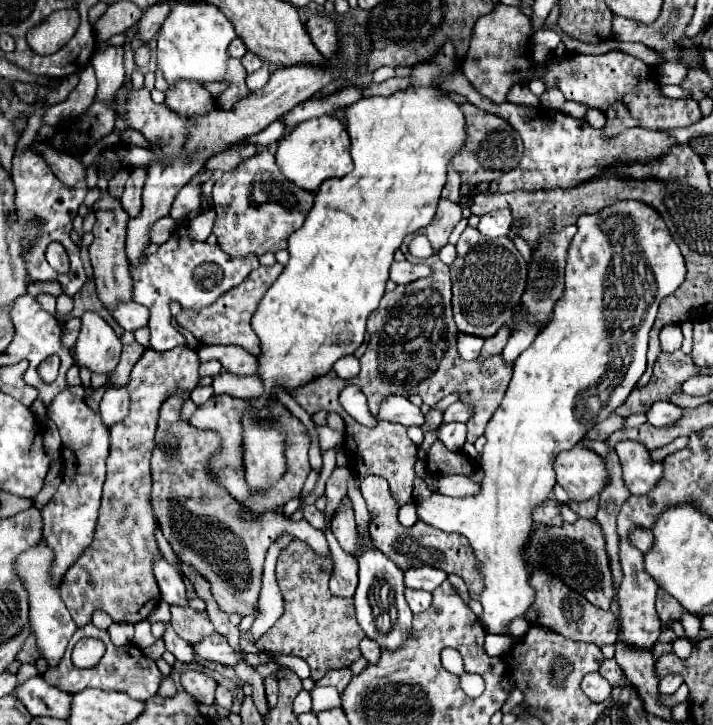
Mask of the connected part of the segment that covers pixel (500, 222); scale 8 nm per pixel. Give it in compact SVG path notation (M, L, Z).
M502 208L502 210L494 210L494 212L488 212L480 218L480 224L478 224L478 230L484 234L484 236L490 236L490 238L498 238L498 236L504 236L504 232L508 232L512 224L512 212L508 208Z

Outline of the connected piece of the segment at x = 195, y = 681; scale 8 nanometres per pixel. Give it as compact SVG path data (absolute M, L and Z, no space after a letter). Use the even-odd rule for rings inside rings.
M186 670L182 674L182 686L198 702L202 702L202 704L214 704L214 692L216 692L218 682L210 674L198 672L198 670Z

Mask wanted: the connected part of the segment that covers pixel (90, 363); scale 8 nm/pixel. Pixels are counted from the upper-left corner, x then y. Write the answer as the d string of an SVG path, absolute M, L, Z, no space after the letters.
M86 310L82 314L82 330L78 342L72 350L80 366L90 368L92 372L110 374L120 360L122 342L102 316Z

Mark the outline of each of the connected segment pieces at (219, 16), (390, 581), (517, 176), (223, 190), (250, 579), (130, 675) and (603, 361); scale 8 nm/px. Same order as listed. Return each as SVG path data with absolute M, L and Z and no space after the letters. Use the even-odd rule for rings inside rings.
M174 4L170 16L158 32L156 62L158 70L174 90L178 80L196 80L198 84L218 82L226 74L228 44L236 38L232 22L214 4Z
M378 550L364 552L364 556L360 556L360 560L358 560L358 564L360 564L360 582L358 582L358 588L354 594L358 624L370 640L378 642L380 646L384 646L388 650L394 650L394 648L398 650L406 640L410 640L414 636L412 610L408 608L408 604L404 600L402 570L396 568L396 564L392 564L392 560L388 560ZM390 612L396 612L396 622L388 628L388 626L384 626L382 620L390 620L392 618Z
M462 72L452 74L442 82L442 88L452 90L456 94L466 96L468 102L474 106L502 116L512 122L512 126L520 132L524 140L524 156L518 164L518 168L502 174L500 178L492 180L488 186L488 192L512 192L512 190L550 190L550 188L572 188L584 180L590 180L592 176L604 174L604 168L608 164L614 164L618 160L634 162L644 158L654 158L658 154L668 152L672 144L676 144L674 138L648 130L648 128L626 128L616 138L604 138L602 128L590 126L584 118L574 118L556 110L550 110L546 106L520 106L520 104L504 104L496 106L490 100L484 100L472 84L468 84L466 76Z
M260 152L242 160L236 168L222 172L214 182L212 202L216 210L214 234L218 236L218 246L230 256L244 256L248 252L260 256L286 248L288 236L304 224L314 194L294 188L294 184L282 176L274 156L270 152Z
M176 388L176 392L172 396L168 396L160 408L160 420L158 420L158 428L156 428L156 448L152 452L152 506L154 506L154 514L156 514L156 520L160 522L160 528L166 536L166 540L170 542L174 554L184 564L192 566L200 576L204 576L210 582L210 590L214 592L214 600L218 602L218 606L226 614L240 612L242 616L246 616L252 612L252 608L256 608L260 582L262 582L264 556L266 556L268 546L276 540L276 536L280 536L286 530L294 538L310 544L318 556L330 556L328 542L326 542L324 532L310 526L306 520L292 522L290 518L278 516L274 512L264 512L260 516L250 516L250 518L242 520L242 514L240 514L242 506L238 504L238 500L234 500L230 496L230 492L224 490L224 486L208 470L208 466L210 466L208 460L212 460L212 456L218 454L222 448L220 436L212 430L194 428L188 420L182 420L182 416L180 416L180 410L188 398L190 398L190 392L186 392L184 388ZM224 522L232 522L232 528L226 528Z
M88 624L84 628L78 628L78 632L72 636L68 648L66 648L66 654L64 658L56 664L56 666L50 666L46 672L44 672L44 680L68 694L76 694L84 688L100 688L100 690L116 690L116 692L126 692L128 696L136 698L136 700L148 700L150 696L154 696L158 692L158 686L160 686L160 670L156 666L156 662L152 658L148 658L138 646L134 644L126 644L126 646L120 646L116 648L108 636L106 630L98 630L94 624ZM78 638L98 638L106 644L106 654L102 656L102 660L92 666L92 668L78 668L72 664L70 660L70 652L74 648L74 644L78 642Z
M620 200L596 214L580 216L576 224L578 232L568 246L564 294L554 304L548 324L538 332L532 346L516 358L506 396L486 426L486 446L480 456L480 468L484 470L480 494L474 498L434 494L428 500L418 502L420 520L444 532L464 534L476 556L480 556L480 572L486 582L480 596L484 606L484 616L480 620L484 630L492 634L506 634L508 622L524 616L534 600L534 592L528 584L530 572L524 568L520 548L524 548L528 532L534 528L530 518L532 508L538 502L548 500L550 490L556 484L552 468L554 458L558 452L576 446L594 424L608 418L628 398L646 370L648 332L654 324L658 304L686 278L684 256L668 234L662 216L640 200Z

